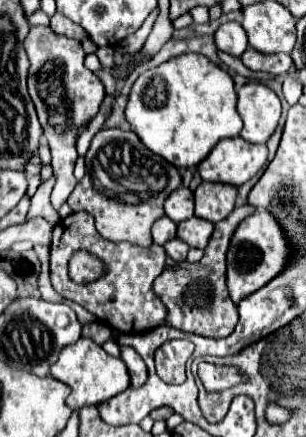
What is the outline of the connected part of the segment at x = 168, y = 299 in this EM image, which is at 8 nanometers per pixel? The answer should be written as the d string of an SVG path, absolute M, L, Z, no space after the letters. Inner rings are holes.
M252 205L236 207L234 213L226 217L226 221L216 223L200 263L188 263L188 261L178 263L166 269L154 281L154 293L162 299L166 309L170 309L170 321L166 321L166 325L172 325L188 333L196 333L202 337L226 337L234 331L238 323L238 309L232 303L226 289L226 251L238 223L246 219L250 213L254 213Z

